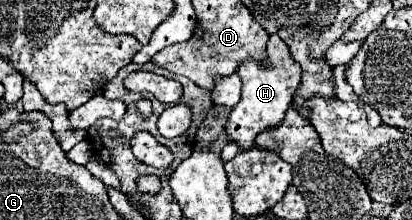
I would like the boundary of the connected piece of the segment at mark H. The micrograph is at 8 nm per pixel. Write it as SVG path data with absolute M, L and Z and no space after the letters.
M271 35L267 41L267 67L261 67L255 61L245 61L237 73L243 79L243 95L227 119L225 133L233 143L239 145L241 151L247 151L255 147L255 139L259 133L275 129L283 123L285 111L291 107L293 95L301 83L301 67L291 59L289 49L281 41L281 37Z

